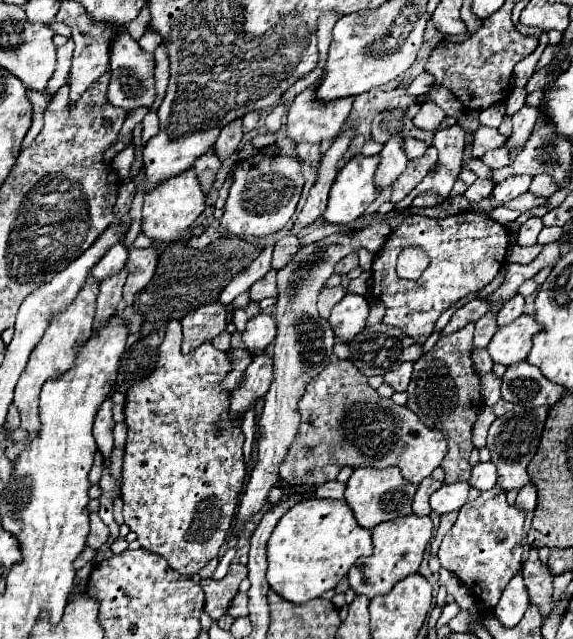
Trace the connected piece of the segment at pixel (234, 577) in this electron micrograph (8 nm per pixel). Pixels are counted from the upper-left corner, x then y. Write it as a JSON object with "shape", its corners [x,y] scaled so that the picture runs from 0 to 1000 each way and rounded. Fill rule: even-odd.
{"shape":[[[403,881],[400,897],[393,906],[351,906],[351,922],[358,925],[358,956],[368,962],[368,969],[382,969],[396,959],[403,937],[410,934],[417,912],[431,903],[431,887],[421,881]]]}

